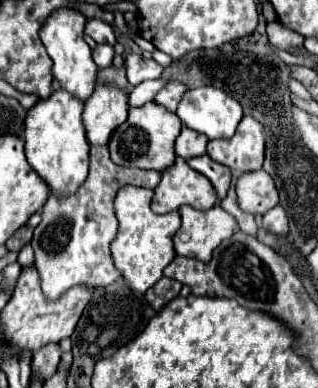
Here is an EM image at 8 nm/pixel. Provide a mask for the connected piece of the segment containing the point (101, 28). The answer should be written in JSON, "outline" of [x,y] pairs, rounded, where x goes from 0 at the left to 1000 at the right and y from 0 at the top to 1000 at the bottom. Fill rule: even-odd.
{"outline":[[[280,52],[274,67],[267,67],[267,82],[305,108],[305,113],[343,113],[343,119],[362,119],[362,82],[355,82],[355,67],[343,67],[336,57],[324,52]]]}

